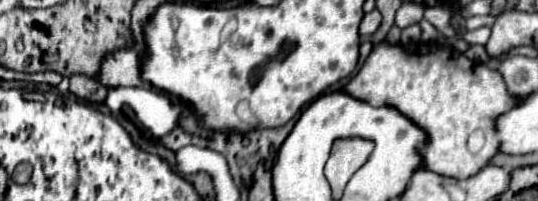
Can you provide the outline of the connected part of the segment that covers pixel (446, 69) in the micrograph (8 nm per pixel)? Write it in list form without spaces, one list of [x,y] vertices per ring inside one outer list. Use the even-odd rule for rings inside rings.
[[[383,41],[375,45],[361,71],[347,83],[345,91],[371,105],[393,105],[403,111],[429,135],[423,149],[423,167],[455,179],[471,177],[489,165],[501,147],[495,127],[497,117],[521,103],[521,97],[509,93],[499,71],[435,43],[389,45]],[[469,129],[485,131],[483,147],[477,153],[471,153],[467,147]]]

